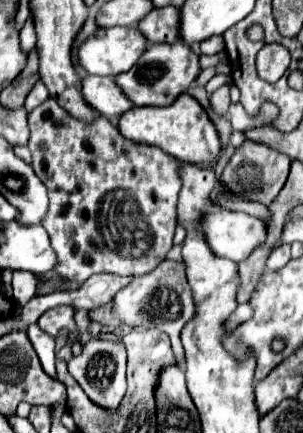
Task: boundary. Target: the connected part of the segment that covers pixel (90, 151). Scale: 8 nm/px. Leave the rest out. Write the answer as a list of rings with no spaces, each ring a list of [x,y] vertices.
[[[46,98],[38,108],[34,108],[28,116],[28,124],[30,124],[28,148],[32,152],[32,168],[34,168],[36,176],[46,184],[48,196],[50,196],[48,216],[44,218],[42,226],[50,234],[52,248],[54,248],[56,256],[60,258],[60,264],[54,268],[60,274],[60,278],[70,280],[70,282],[84,282],[92,274],[100,274],[100,272],[110,272],[110,274],[120,274],[120,276],[142,276],[144,272],[150,272],[152,268],[156,268],[156,264],[160,264],[166,258],[168,250],[172,248],[172,238],[174,238],[174,230],[176,230],[176,200],[178,200],[178,192],[180,192],[178,160],[172,160],[172,156],[164,154],[156,146],[136,144],[132,140],[126,140],[106,118],[102,118],[94,124],[80,124],[80,122],[76,124],[76,120],[72,116],[68,116],[68,112],[64,112],[64,108],[60,108],[54,98]]]

